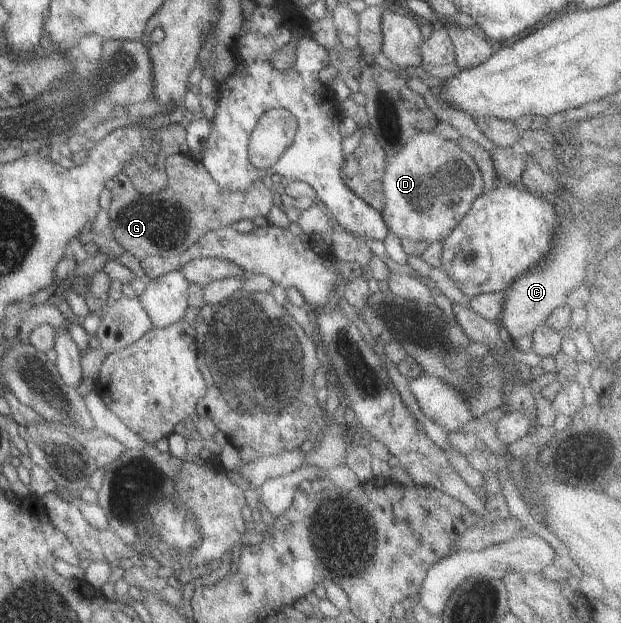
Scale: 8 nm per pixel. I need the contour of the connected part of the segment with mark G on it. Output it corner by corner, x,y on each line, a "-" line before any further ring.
189,154
169,155
164,160
164,173
167,178
166,184
157,192
153,190
151,194
133,189
129,181
130,177
126,177
123,172
111,178
115,184
110,189
111,201
107,209
109,216
107,230
111,231
111,239
116,240
125,252
129,252
139,261
144,256
177,256
186,251
203,233
219,227
231,227
237,220
252,221
257,216
265,217
271,206
276,203
276,189
268,189
261,181
255,181
244,191
223,190
208,175
200,160

